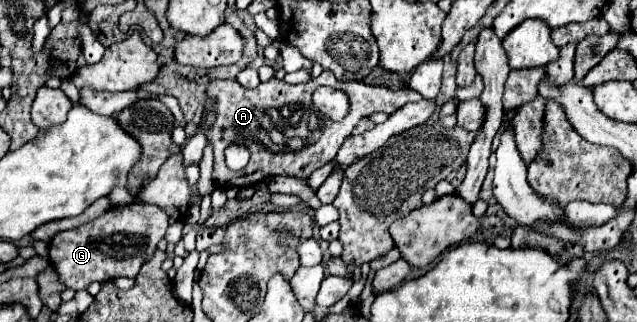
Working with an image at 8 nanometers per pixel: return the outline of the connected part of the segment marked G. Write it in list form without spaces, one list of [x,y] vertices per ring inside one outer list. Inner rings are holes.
[[[153,204],[113,206],[103,216],[75,230],[57,232],[49,242],[49,260],[61,282],[73,290],[87,290],[93,282],[107,282],[119,276],[135,278],[141,266],[153,256],[159,240],[165,238],[169,216]]]

